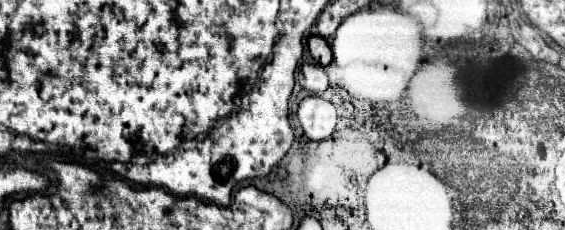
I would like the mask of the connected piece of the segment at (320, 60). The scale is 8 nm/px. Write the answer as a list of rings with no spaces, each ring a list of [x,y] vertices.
[[[312,35],[312,37],[308,39],[308,49],[310,49],[310,53],[312,53],[312,57],[316,59],[318,65],[326,67],[326,65],[332,61],[332,51],[330,51],[328,43],[326,43],[322,37]]]

